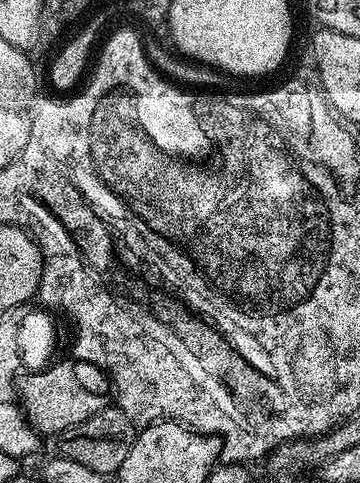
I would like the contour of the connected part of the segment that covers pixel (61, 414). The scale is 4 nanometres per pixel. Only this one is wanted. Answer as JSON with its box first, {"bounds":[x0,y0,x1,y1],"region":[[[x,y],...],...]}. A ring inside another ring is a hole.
{"bounds":[18,362,110,436],"region":[[[56,362],[37,374],[28,374],[18,382],[18,402],[32,429],[41,436],[58,436],[90,416],[105,409],[110,402],[110,379],[103,370],[89,362]],[[21,381],[21,382],[20,382]]]}

